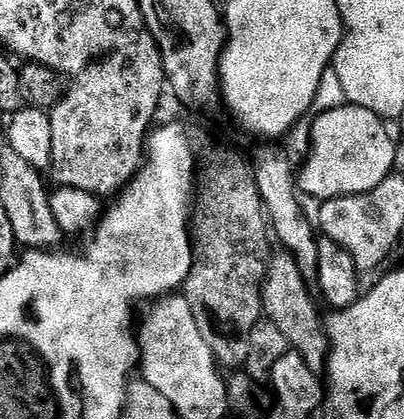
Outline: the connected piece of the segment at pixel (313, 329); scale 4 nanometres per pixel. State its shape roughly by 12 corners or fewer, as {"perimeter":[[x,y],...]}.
{"perimeter":[[275,252],[266,321],[322,375],[331,345],[295,255]]}

